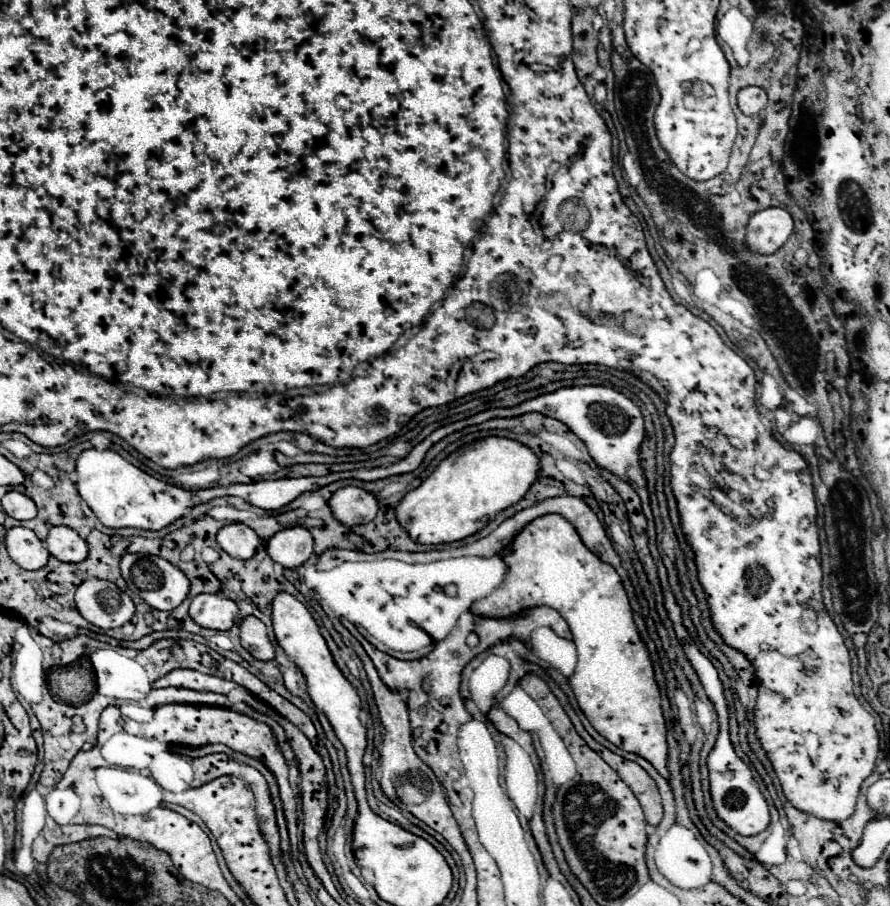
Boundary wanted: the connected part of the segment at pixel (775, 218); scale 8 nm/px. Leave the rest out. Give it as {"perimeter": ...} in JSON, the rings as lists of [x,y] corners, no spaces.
{"perimeter":[[[771,207],[751,215],[745,233],[745,245],[751,253],[771,255],[781,249],[793,231],[791,215],[781,207]]]}

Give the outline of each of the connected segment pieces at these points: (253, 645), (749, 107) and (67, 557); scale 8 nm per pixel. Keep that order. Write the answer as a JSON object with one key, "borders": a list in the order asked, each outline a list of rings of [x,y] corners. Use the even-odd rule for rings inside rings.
{"borders":[[[[249,615],[241,623],[241,645],[255,657],[269,661],[275,657],[275,649],[267,637],[267,627],[257,617]]],[[[743,87],[737,95],[737,103],[745,115],[757,115],[767,105],[767,95],[761,87]]],[[[51,527],[47,541],[45,541],[49,553],[65,563],[79,563],[87,557],[87,543],[79,537],[77,531],[69,527]]]]}

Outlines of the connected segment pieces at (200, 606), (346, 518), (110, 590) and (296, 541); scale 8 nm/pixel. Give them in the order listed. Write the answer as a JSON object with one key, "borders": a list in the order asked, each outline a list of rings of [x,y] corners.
{"borders":[[[[221,593],[195,595],[189,605],[189,617],[197,625],[201,625],[205,629],[217,629],[217,631],[231,629],[235,623],[237,611],[239,609],[237,609],[235,601],[227,599]]],[[[343,487],[329,499],[333,517],[343,525],[361,525],[375,519],[379,511],[377,497],[359,487]]],[[[87,579],[75,593],[79,613],[99,629],[115,629],[129,623],[135,615],[135,605],[115,583]]],[[[305,527],[283,529],[267,541],[267,553],[275,563],[295,569],[303,565],[313,553],[311,533]]]]}

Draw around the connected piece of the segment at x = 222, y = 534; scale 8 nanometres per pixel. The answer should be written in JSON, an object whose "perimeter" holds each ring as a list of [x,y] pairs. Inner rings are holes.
{"perimeter":[[[231,523],[231,525],[225,525],[225,527],[219,529],[217,543],[231,557],[245,561],[245,559],[251,559],[255,555],[261,539],[247,525]]]}

